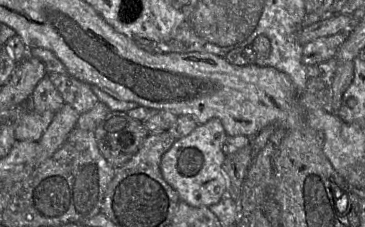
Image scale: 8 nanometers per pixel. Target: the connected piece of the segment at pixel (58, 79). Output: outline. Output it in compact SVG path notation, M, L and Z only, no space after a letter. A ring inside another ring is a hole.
M49 73L48 77L63 97L64 102L71 105L79 114L91 110L100 102L89 84L68 73Z

